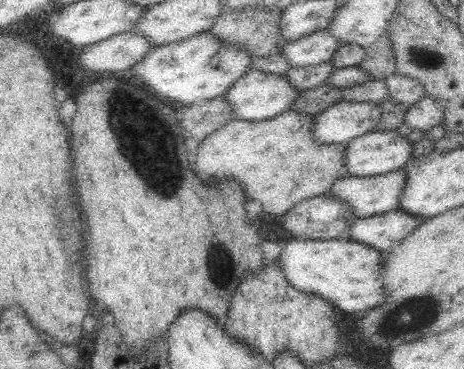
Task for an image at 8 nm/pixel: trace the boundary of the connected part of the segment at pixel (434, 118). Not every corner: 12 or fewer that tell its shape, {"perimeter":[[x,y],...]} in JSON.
{"perimeter":[[423,97],[407,108],[404,123],[427,132],[440,123],[443,104]]}

